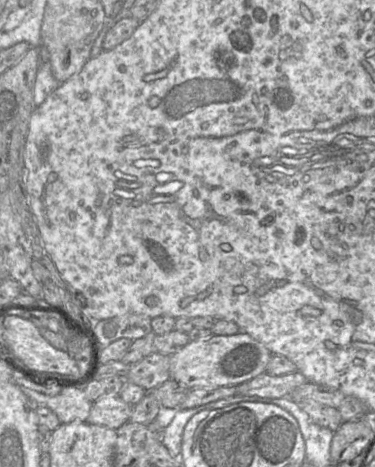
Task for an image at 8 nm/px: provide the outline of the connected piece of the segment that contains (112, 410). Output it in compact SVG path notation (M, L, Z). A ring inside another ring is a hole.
M120 396L101 397L92 403L87 422L116 430L129 422L132 410Z

